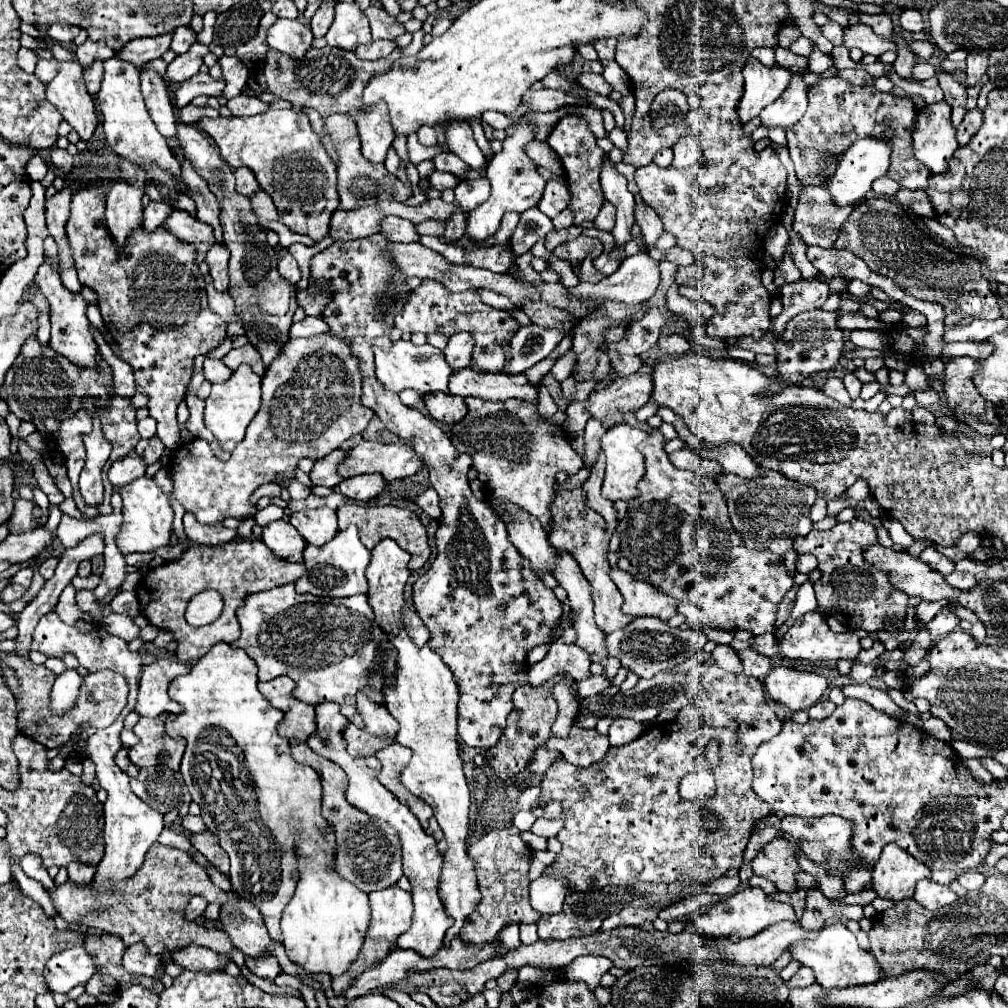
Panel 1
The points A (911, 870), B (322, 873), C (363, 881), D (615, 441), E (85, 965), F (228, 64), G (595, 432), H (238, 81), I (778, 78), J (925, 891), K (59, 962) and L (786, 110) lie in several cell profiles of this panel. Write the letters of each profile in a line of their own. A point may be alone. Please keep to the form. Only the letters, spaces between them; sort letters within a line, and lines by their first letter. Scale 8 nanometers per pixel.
A
B
C
D
E K
F H
G
I
J
L

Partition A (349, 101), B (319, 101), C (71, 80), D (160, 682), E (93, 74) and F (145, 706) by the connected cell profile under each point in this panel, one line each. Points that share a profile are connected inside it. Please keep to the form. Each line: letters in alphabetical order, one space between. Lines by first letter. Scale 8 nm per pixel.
A B
C
D F
E

